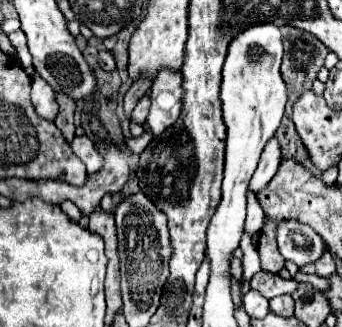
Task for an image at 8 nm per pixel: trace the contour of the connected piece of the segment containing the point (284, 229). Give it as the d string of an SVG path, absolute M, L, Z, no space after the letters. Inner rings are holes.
M282 221L278 225L278 249L298 267L318 261L326 251L322 237L312 227L296 221Z

